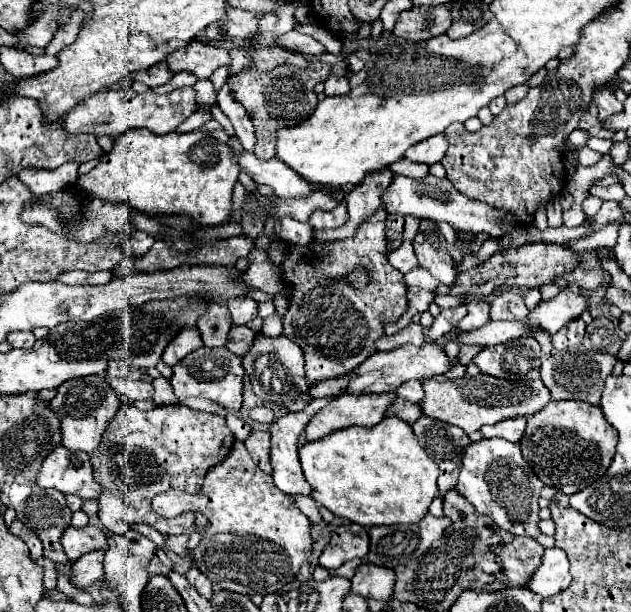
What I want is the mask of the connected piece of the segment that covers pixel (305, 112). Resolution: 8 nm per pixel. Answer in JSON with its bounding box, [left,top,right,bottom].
[230,62,344,160]

